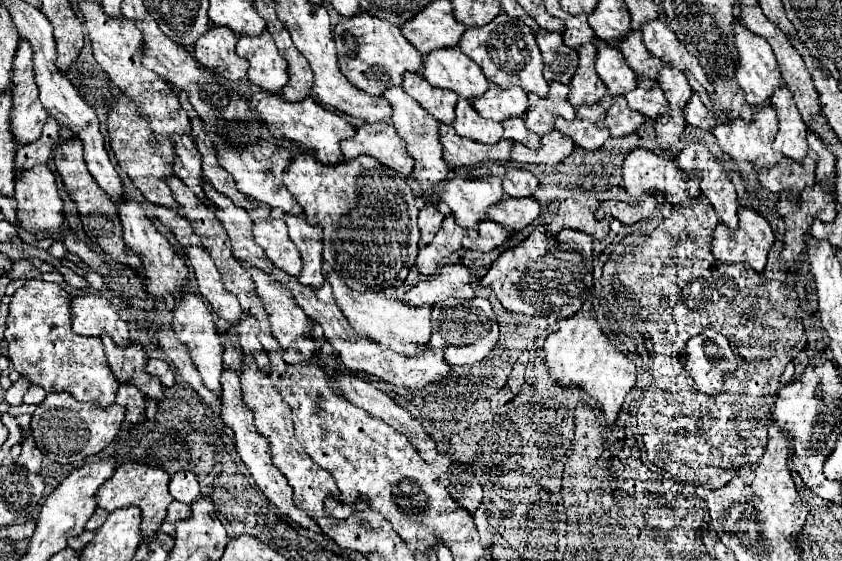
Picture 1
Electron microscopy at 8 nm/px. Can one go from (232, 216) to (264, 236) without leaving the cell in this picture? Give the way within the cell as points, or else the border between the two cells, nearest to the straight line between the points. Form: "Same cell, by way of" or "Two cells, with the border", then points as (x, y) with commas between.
Two cells, with the border (253, 220), (252, 235), (254, 236), (254, 241), (262, 248), (266, 257), (274, 263), (277, 270), (284, 271), (286, 275)

